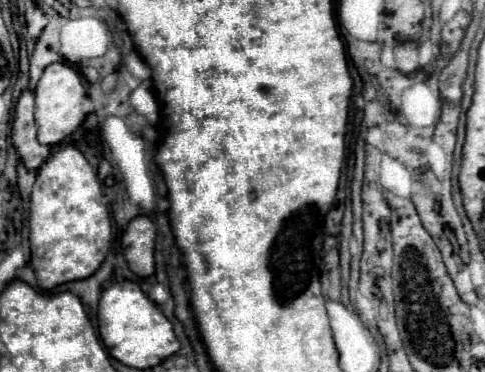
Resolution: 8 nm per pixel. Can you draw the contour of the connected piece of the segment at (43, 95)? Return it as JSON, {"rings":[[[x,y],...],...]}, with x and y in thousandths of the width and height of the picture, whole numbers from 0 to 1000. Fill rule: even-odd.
{"rings":[[[105,172],[93,183],[85,215],[72,237],[72,333],[76,333],[76,376],[97,392],[113,392],[142,371],[175,317],[171,301],[175,237],[159,188],[142,172]]]}

